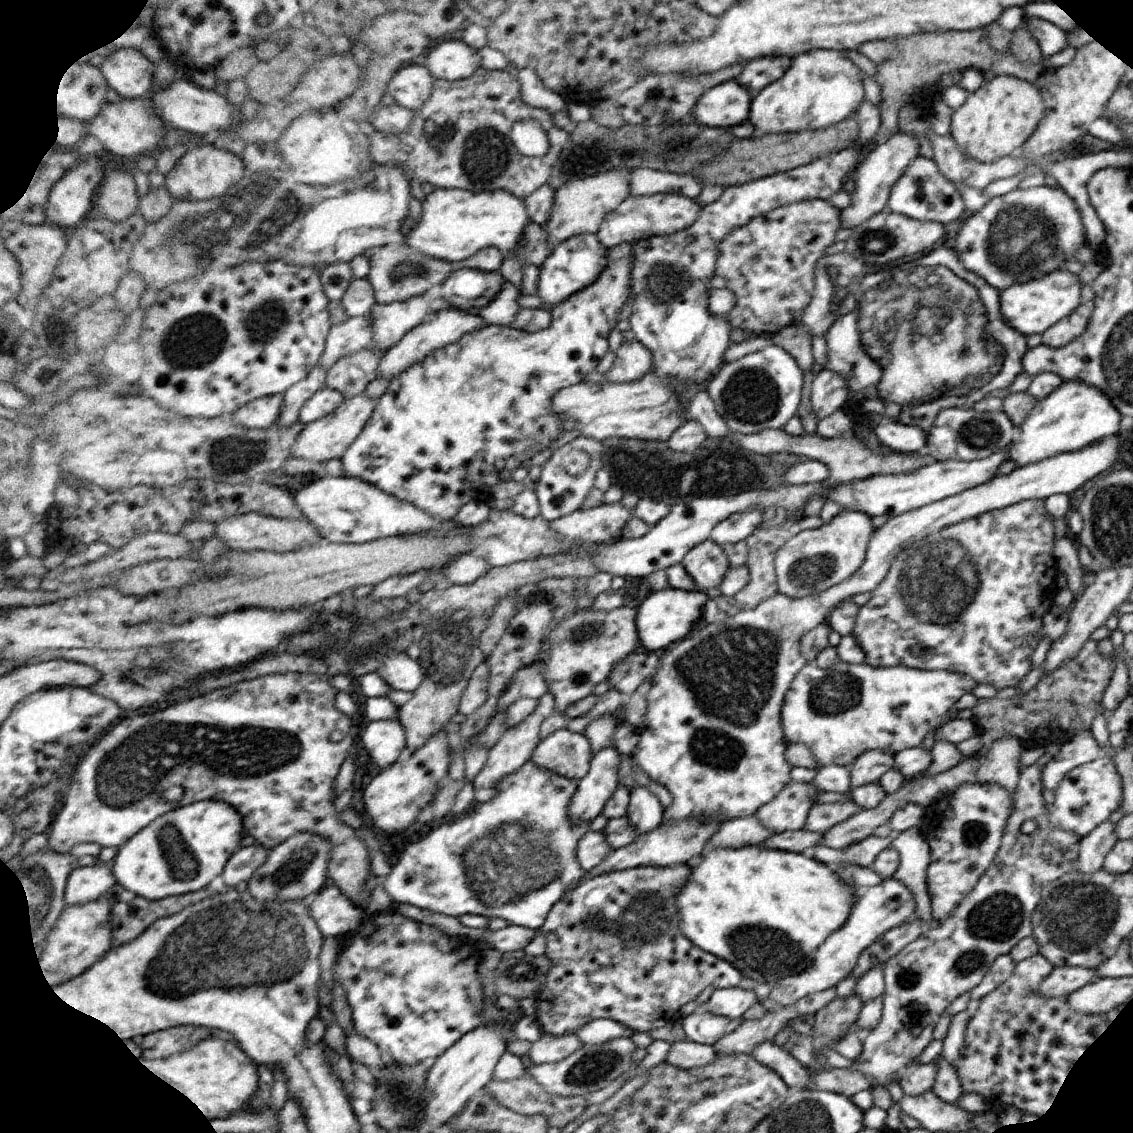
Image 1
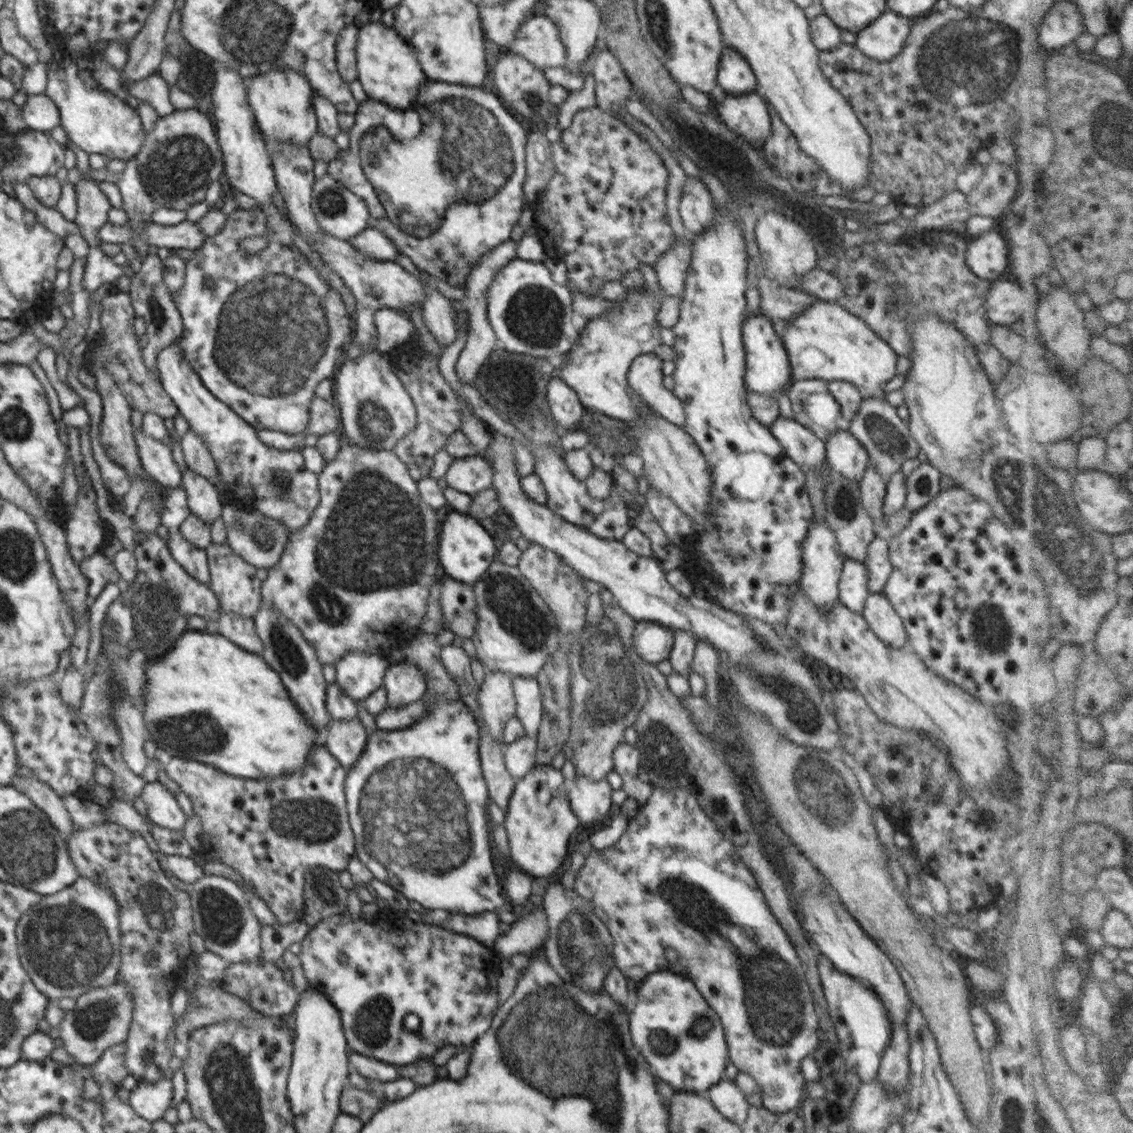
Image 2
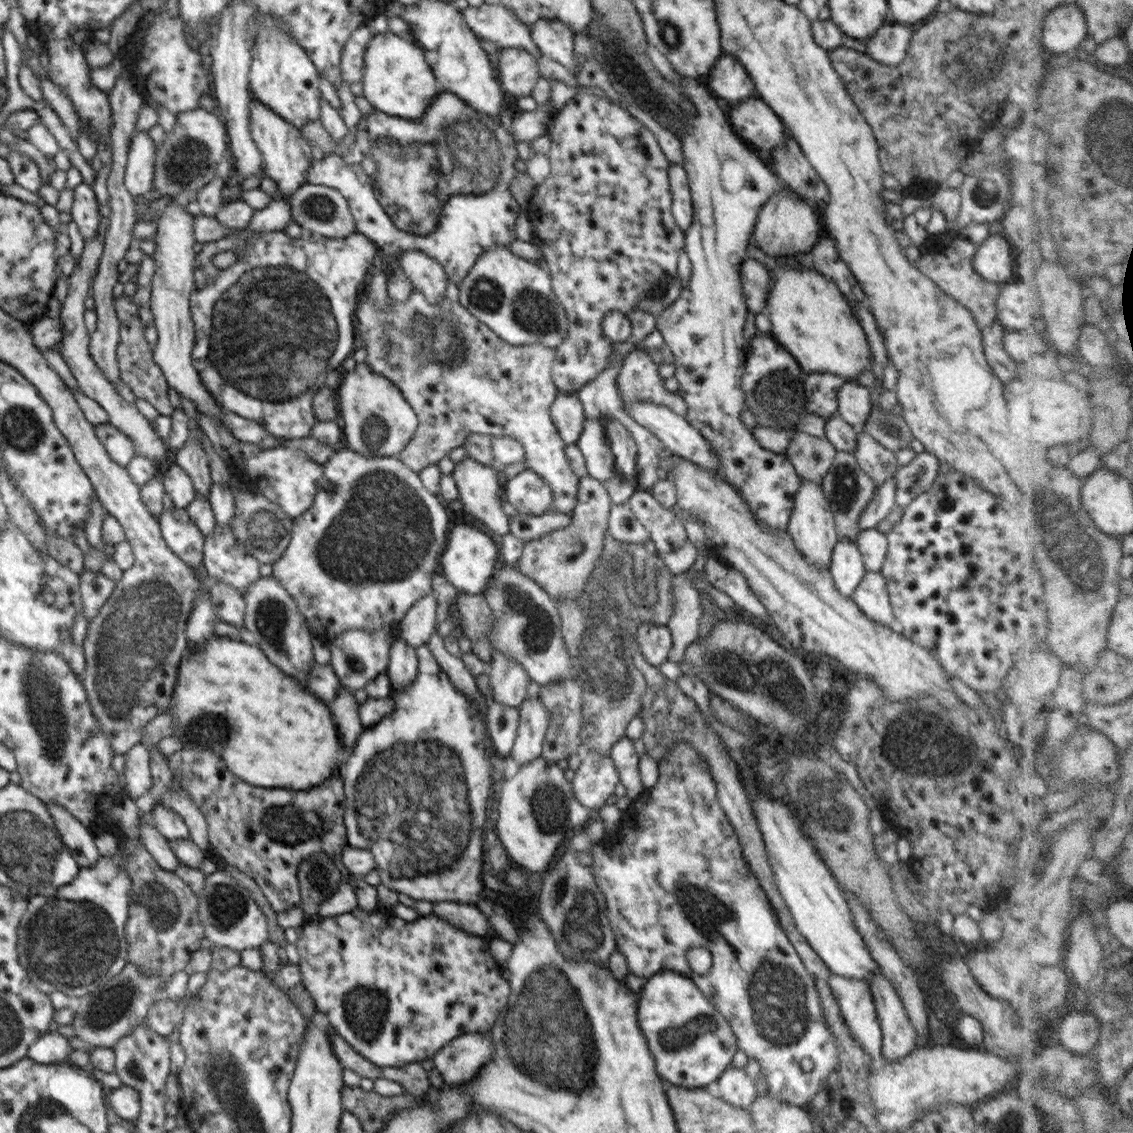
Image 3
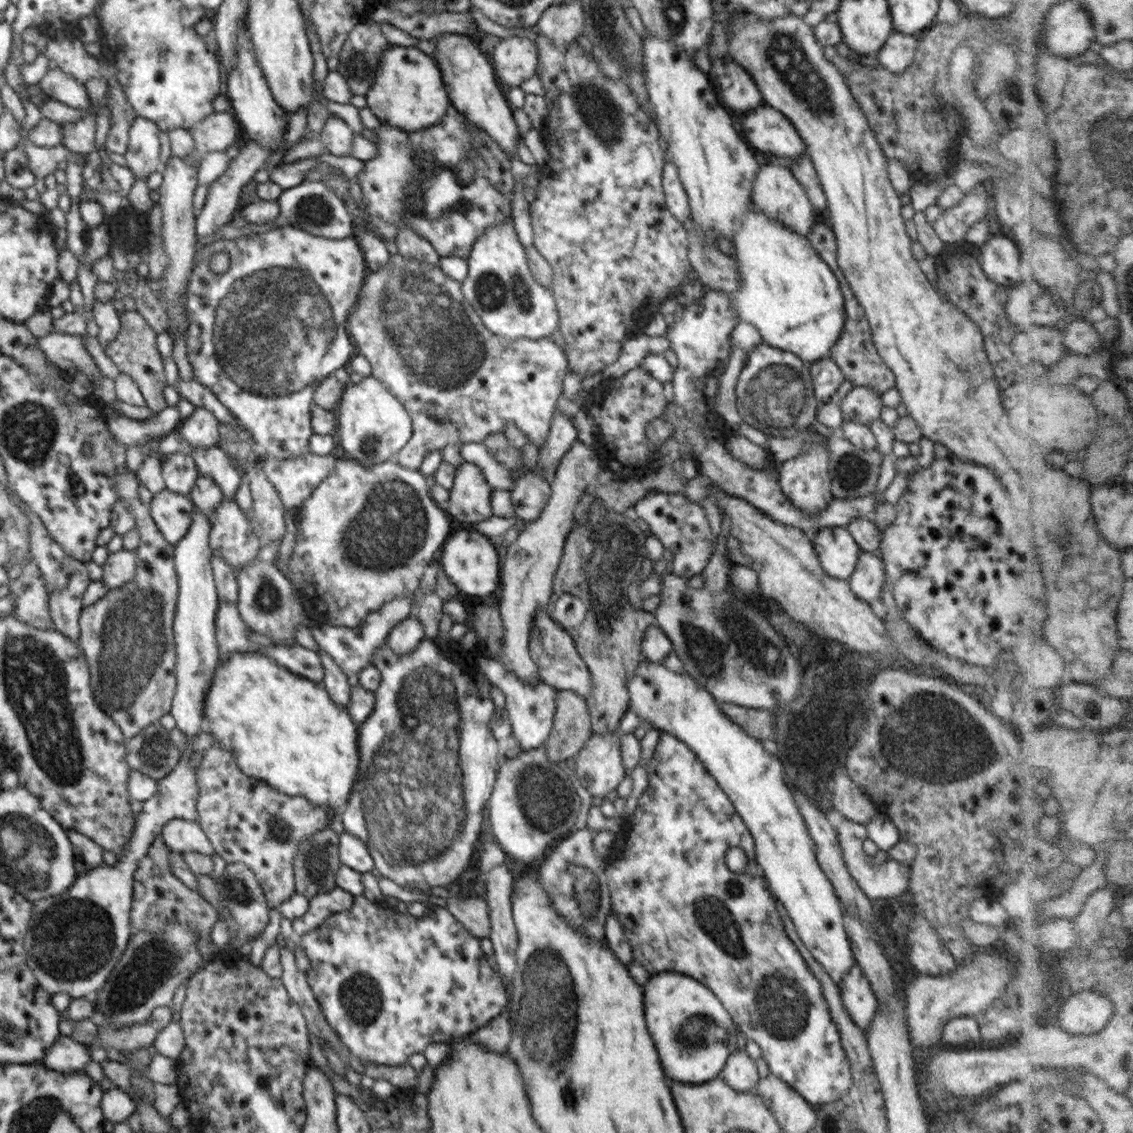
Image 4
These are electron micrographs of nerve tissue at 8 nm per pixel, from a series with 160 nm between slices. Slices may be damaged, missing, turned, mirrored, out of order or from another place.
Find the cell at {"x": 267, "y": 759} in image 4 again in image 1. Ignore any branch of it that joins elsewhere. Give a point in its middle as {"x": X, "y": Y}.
{"x": 766, "y": 912}

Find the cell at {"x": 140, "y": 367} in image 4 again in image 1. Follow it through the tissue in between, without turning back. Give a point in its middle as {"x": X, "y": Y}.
{"x": 1062, "y": 703}

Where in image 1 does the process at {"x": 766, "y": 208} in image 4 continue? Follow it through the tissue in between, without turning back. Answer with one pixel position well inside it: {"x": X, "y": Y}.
{"x": 578, "y": 207}

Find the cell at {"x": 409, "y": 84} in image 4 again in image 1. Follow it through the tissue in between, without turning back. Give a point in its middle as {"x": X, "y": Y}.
{"x": 1033, "y": 306}

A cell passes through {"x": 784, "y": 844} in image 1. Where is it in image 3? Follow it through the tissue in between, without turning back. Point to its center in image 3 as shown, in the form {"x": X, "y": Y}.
{"x": 133, "y": 650}

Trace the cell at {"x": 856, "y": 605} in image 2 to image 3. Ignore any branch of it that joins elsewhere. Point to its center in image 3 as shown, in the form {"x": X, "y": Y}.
{"x": 847, "y": 568}

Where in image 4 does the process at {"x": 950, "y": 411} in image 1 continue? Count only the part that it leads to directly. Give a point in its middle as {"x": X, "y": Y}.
{"x": 316, "y": 208}

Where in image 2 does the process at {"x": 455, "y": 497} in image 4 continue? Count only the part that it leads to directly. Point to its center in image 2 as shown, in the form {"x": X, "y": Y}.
{"x": 469, "y": 475}

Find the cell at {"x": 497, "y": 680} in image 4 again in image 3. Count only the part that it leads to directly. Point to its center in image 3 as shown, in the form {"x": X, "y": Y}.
{"x": 534, "y": 720}

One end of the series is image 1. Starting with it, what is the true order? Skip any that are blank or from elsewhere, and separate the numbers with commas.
1, 2, 3, 4

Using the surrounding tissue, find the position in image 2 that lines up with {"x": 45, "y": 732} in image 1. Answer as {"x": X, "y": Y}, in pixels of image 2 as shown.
{"x": 857, "y": 1029}

